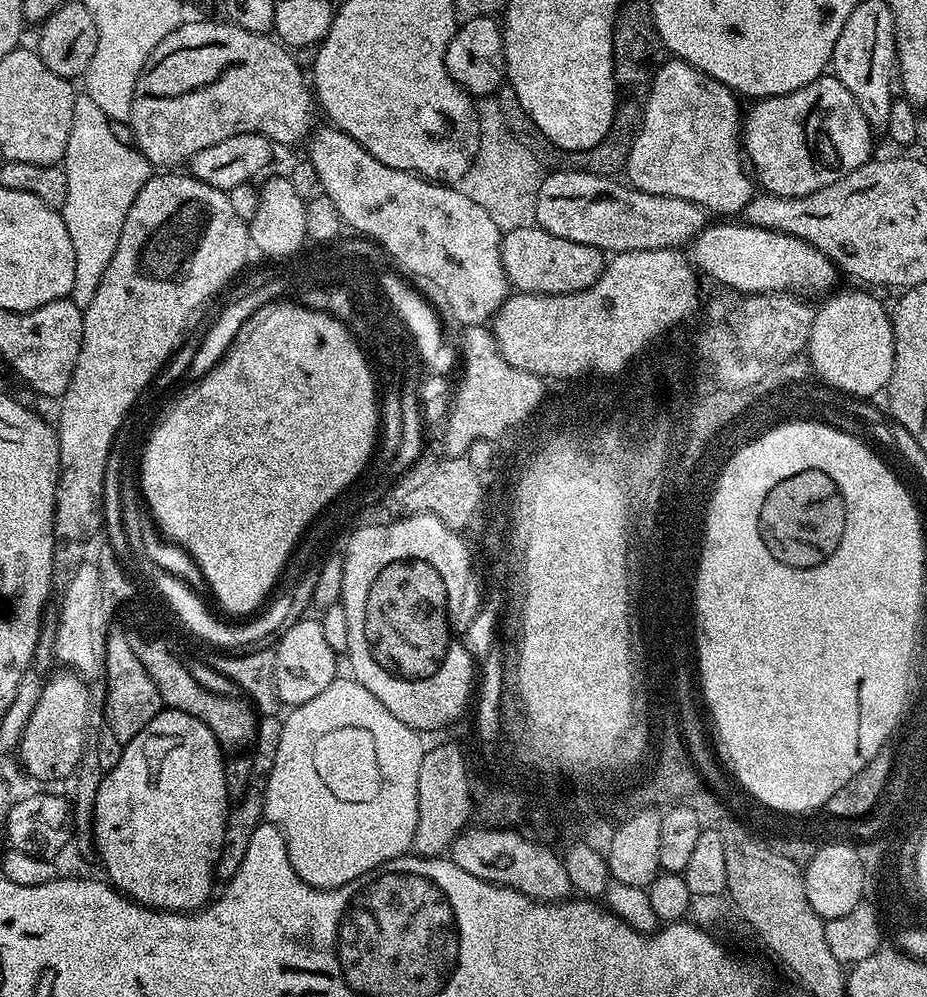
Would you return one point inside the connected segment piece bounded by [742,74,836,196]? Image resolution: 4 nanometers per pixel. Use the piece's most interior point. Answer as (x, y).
(772, 140)

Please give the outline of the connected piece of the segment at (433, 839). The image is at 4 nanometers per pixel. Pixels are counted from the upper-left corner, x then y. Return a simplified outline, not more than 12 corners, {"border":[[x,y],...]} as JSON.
{"border":[[453,742],[423,759],[411,851],[443,857],[468,809]]}

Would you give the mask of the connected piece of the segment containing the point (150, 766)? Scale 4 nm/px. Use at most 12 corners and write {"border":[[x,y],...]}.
{"border":[[161,710],[94,798],[117,892],[213,899],[230,803],[206,722]]}

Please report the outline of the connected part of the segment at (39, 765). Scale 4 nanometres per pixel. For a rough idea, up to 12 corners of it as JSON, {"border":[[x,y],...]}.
{"border":[[48,677],[18,749],[36,780],[69,779],[90,740],[92,696]]}

